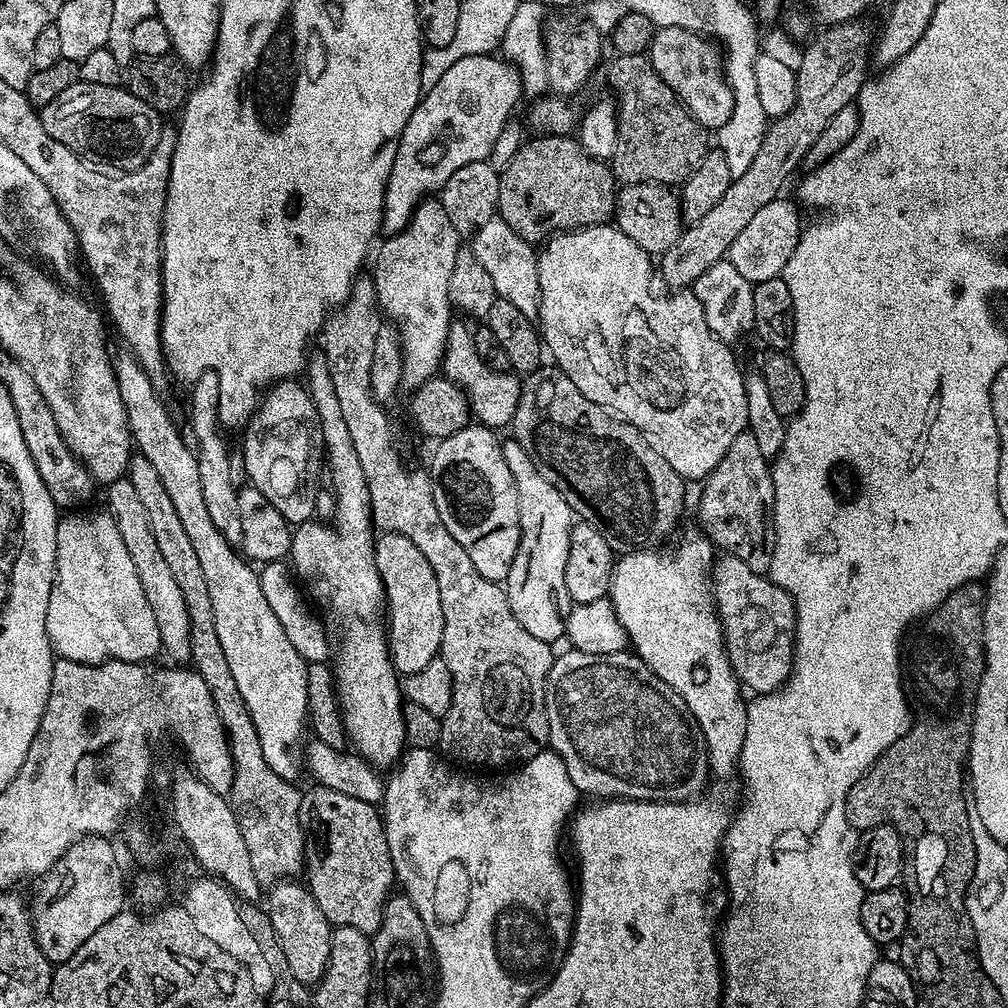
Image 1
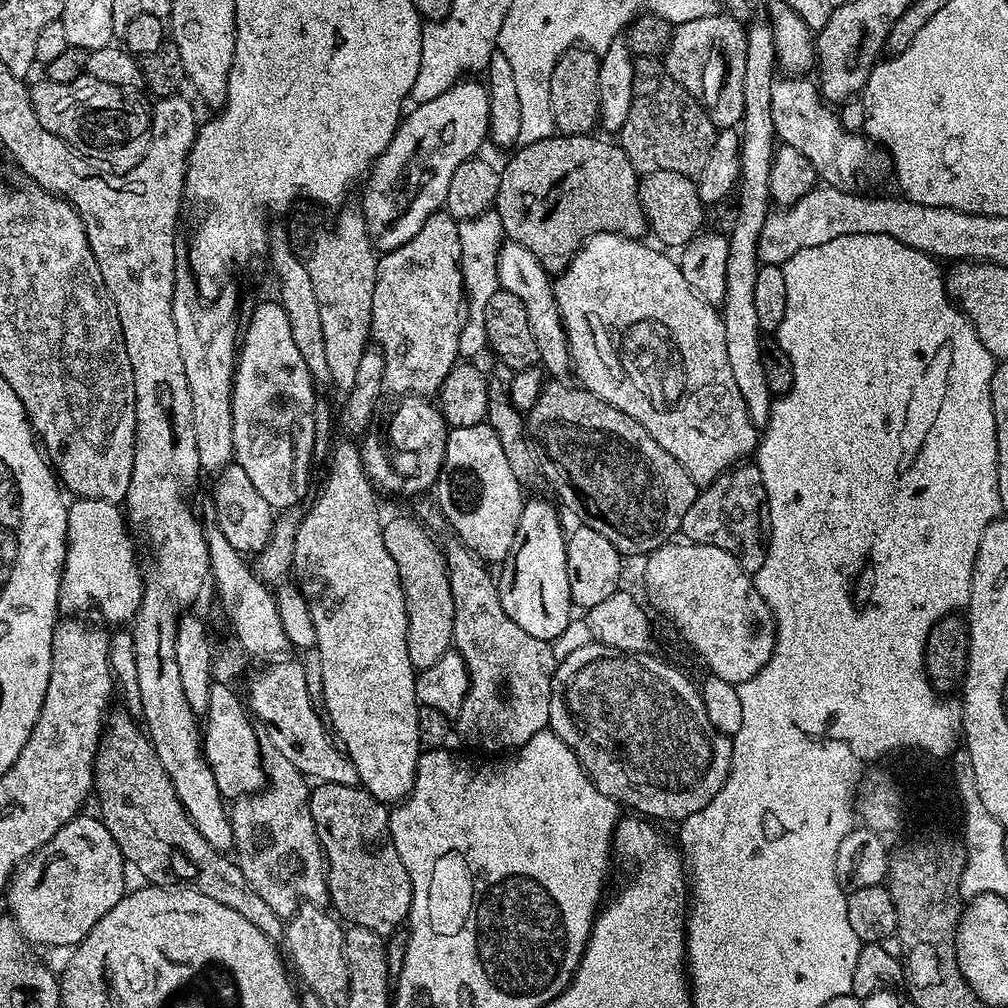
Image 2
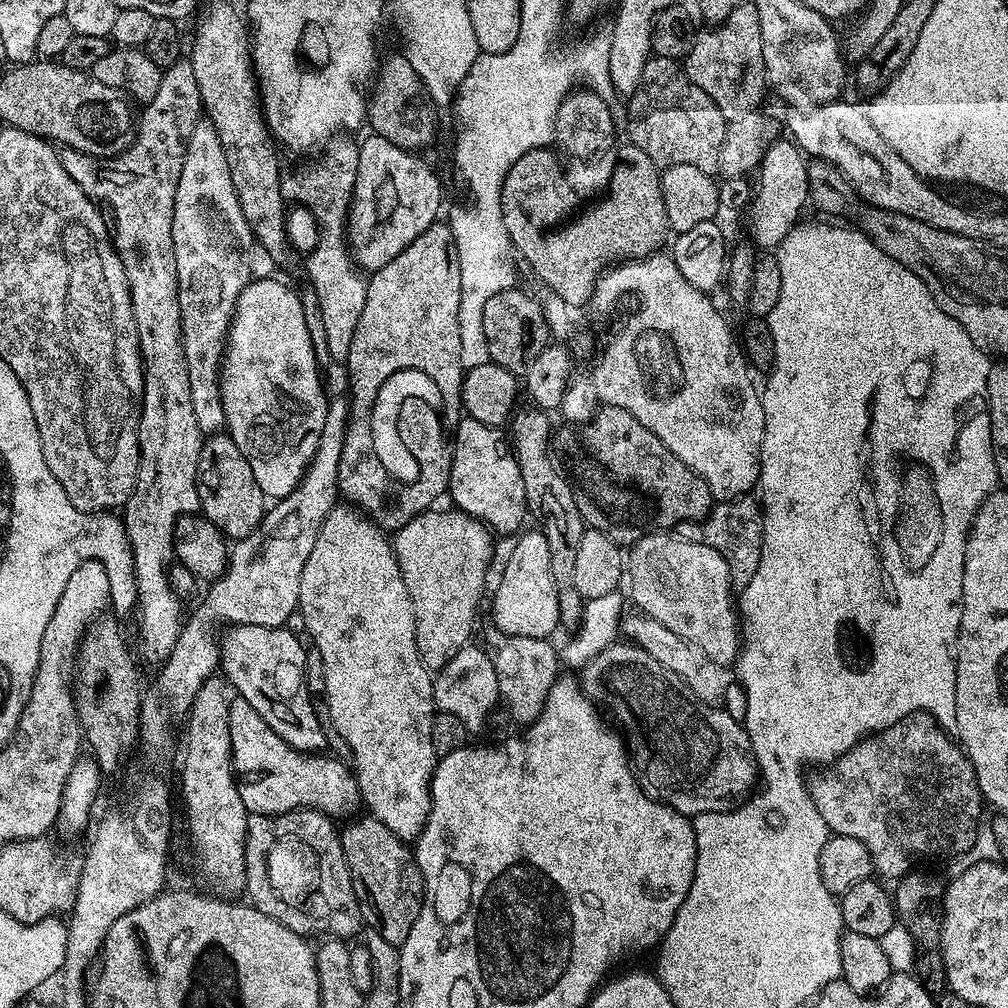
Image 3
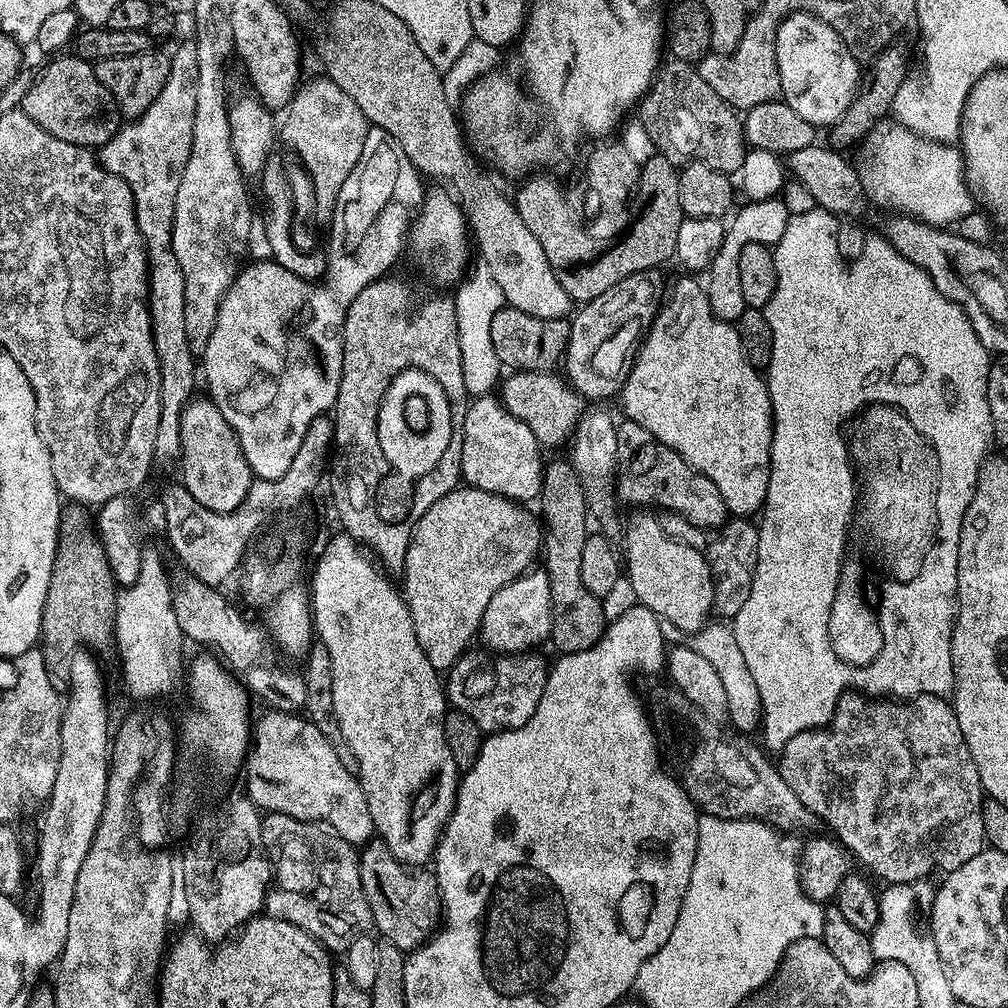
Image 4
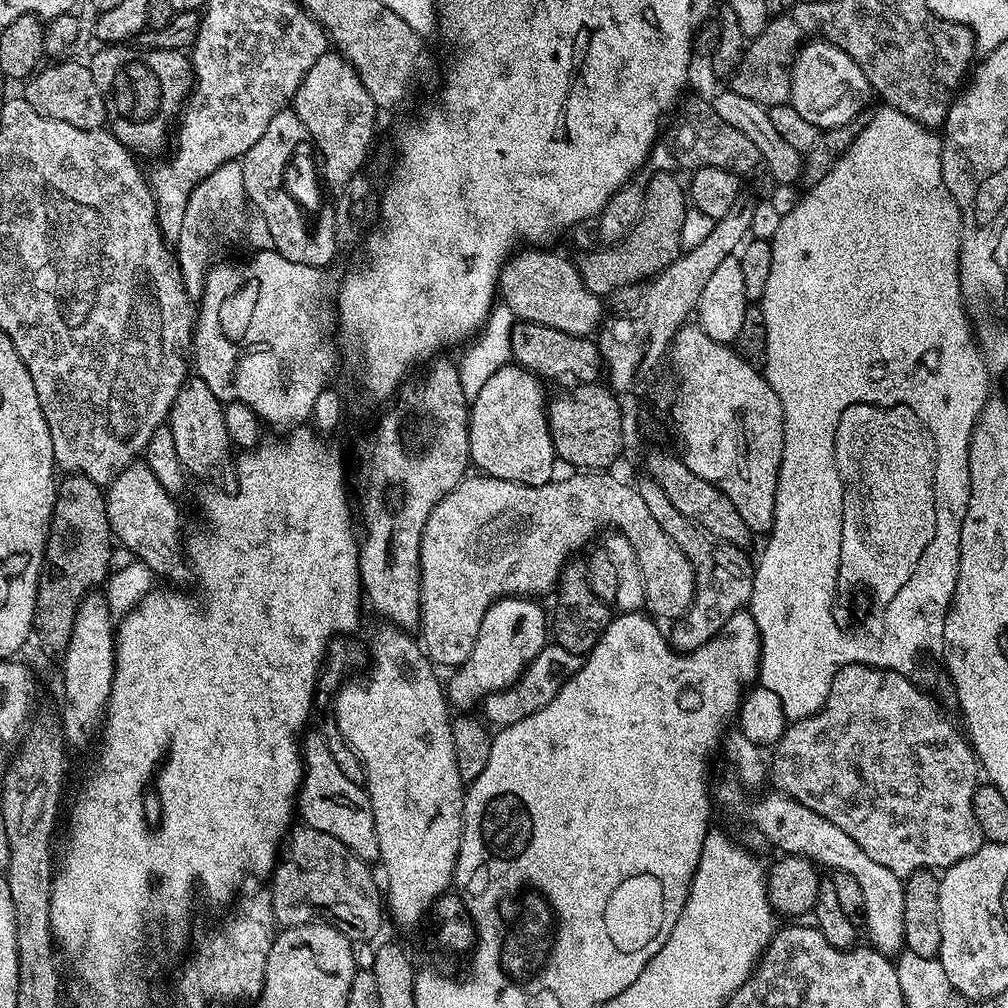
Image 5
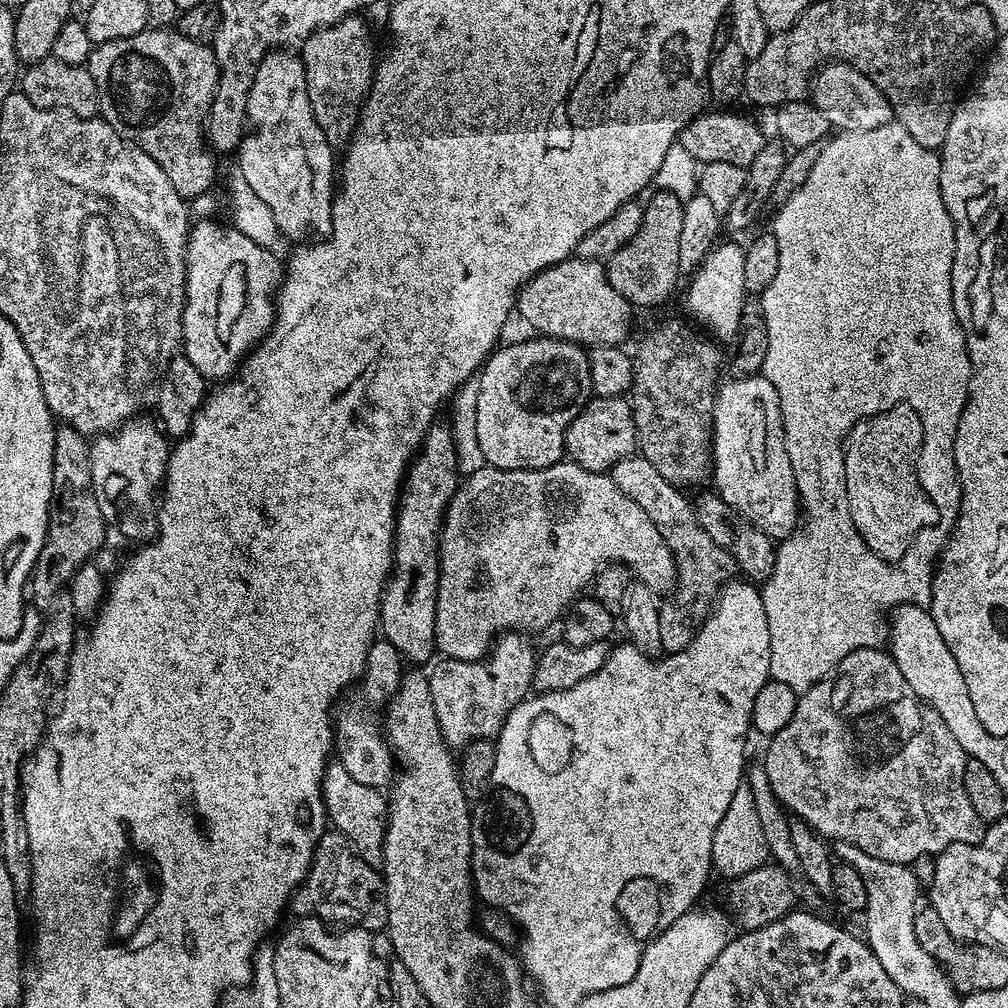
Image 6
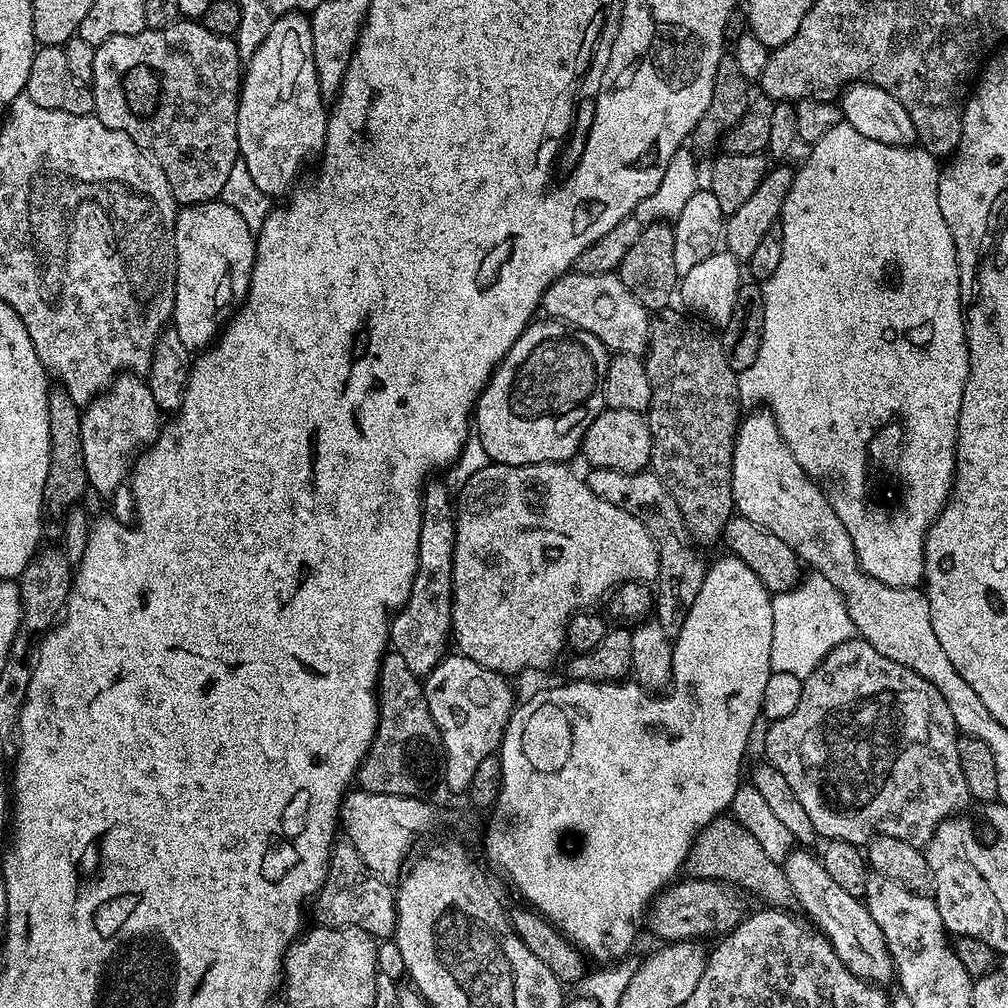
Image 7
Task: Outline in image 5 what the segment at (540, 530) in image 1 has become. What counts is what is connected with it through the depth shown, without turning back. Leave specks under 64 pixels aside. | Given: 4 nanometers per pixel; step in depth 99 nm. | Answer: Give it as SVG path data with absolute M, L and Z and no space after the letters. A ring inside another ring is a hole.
M506 596L488 607L478 626L478 638L470 658L451 673L452 681L446 684L447 699L460 707L457 709L472 710L491 692L509 688L522 675L525 666L549 643L549 613L544 613L543 606L532 600L535 599Z

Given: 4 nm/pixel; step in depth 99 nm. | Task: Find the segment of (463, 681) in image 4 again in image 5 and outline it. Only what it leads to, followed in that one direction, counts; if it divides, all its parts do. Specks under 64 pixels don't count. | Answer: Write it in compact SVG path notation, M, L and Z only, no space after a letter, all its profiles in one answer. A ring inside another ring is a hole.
M549 642L536 657L529 662L521 676L509 688L500 692L491 692L482 701L483 719L492 726L507 726L518 722L520 717L536 712L549 704L558 694L558 690L584 665L584 656L570 653L565 647Z

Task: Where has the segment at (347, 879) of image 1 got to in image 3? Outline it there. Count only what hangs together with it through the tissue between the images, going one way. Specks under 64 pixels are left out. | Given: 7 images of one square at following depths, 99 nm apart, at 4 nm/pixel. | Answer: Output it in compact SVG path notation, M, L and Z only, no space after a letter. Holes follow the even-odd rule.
M370 814L363 815L349 819L345 823L349 824L345 828L339 829L340 845L348 863L354 894L360 907L360 919L367 927L382 934L382 938L386 938L386 942L399 946L406 942L406 934L410 934L424 901L422 874L416 865L413 849L405 841L398 839L388 826L382 826L382 822L378 822L378 818L374 818Z

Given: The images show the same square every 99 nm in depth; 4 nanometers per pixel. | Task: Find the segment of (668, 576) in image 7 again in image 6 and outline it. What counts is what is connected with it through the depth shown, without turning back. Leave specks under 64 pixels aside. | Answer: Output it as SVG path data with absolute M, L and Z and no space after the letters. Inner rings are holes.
M641 454L627 456L625 460L620 460L611 468L610 475L614 486L618 486L618 490L620 490L626 498L638 502L638 506L642 506L642 510L646 510L646 514L650 514L650 522L654 522L654 526L658 526L662 538L672 551L673 559L676 560L676 575L674 577L676 593L674 593L669 600L666 600L666 602L660 605L658 634L660 635L661 649L663 649L665 653L671 654L674 652L681 652L682 649L690 643L694 635L693 629L691 627L688 629L688 611L690 611L712 587L715 589L717 585L721 583L720 575L724 572L724 558L726 560L725 545L717 540L709 529L707 532L707 530L696 521L696 516L692 513L692 508L688 505L687 498L684 497L687 495L685 495L677 485L671 484L666 478L662 478L662 474L658 474L658 470L654 470L654 466L650 466L650 462L645 456Z

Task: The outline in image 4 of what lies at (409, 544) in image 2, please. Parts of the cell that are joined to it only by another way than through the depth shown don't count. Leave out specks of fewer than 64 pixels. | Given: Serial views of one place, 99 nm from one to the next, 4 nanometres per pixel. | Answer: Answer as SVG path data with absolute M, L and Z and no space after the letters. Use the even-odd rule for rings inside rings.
M457 486L450 494L438 498L414 526L410 546L406 550L406 562L402 573L402 595L408 603L410 618L414 622L414 634L418 634L418 646L430 658L430 666L447 670L456 659L469 651L472 639L477 639L480 620L490 598L502 586L517 580L533 567L532 559L542 552L542 524L527 512L523 503L508 500L505 496L490 494L471 486Z

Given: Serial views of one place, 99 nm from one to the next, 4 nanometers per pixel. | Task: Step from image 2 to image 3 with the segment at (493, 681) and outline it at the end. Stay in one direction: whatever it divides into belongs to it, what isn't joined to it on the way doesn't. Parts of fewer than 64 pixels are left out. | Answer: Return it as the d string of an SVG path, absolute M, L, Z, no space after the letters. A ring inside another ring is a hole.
M489 627L483 643L496 671L496 687L501 701L508 703L508 712L520 726L533 724L558 679L558 648L551 639L531 640L521 636L508 636L499 628Z

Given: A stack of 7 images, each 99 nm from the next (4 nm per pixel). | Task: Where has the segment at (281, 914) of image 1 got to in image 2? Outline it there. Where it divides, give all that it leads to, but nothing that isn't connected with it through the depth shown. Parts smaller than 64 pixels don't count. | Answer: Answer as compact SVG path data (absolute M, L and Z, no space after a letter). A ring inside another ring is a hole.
M301 903L296 913L287 917L282 944L294 972L296 967L295 975L297 977L300 975L304 979L304 984L308 987L305 989L311 995L317 996L325 1006L332 1004L340 1006L348 998L348 963L344 957L344 928L331 911L328 913L323 912L324 910L318 904Z

